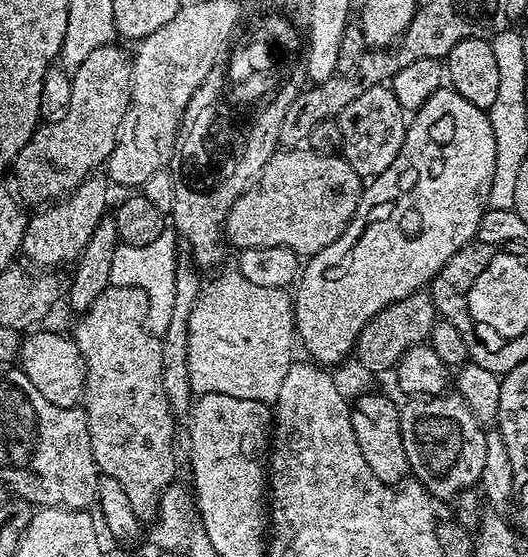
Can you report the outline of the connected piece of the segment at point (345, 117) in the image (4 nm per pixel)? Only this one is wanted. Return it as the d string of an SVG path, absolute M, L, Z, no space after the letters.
M390 85L374 86L362 92L361 96L341 109L337 121L343 137L341 156L351 165L353 172L359 174L360 179L374 178L376 174L385 172L393 160L397 160L407 135L408 119Z

